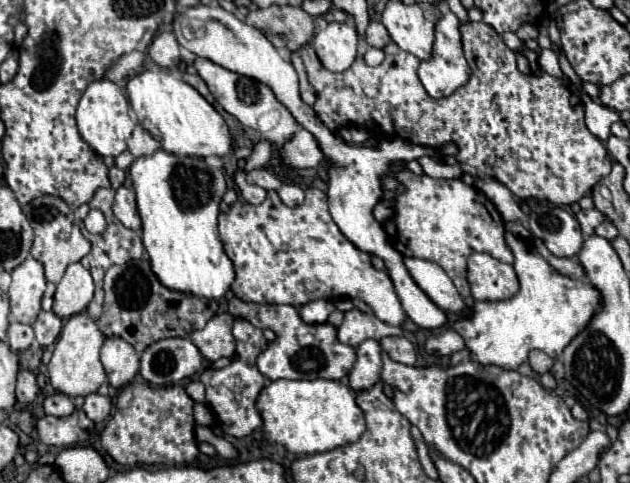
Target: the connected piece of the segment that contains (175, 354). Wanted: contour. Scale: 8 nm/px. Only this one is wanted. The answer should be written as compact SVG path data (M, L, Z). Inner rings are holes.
M166 338L148 346L140 358L140 374L146 382L168 386L194 376L202 368L202 356L190 338Z

